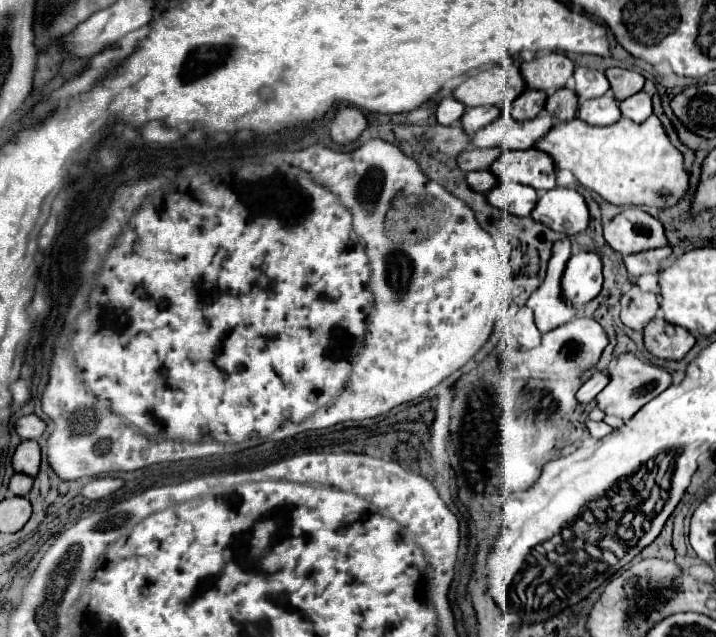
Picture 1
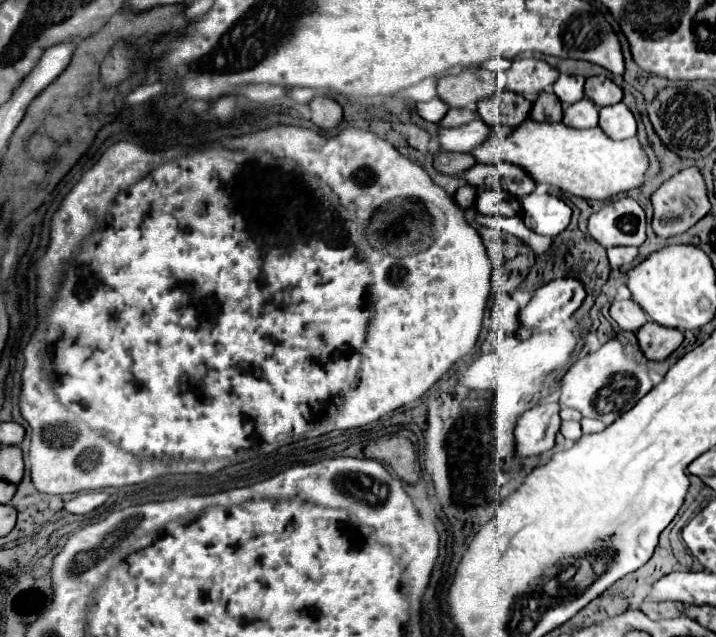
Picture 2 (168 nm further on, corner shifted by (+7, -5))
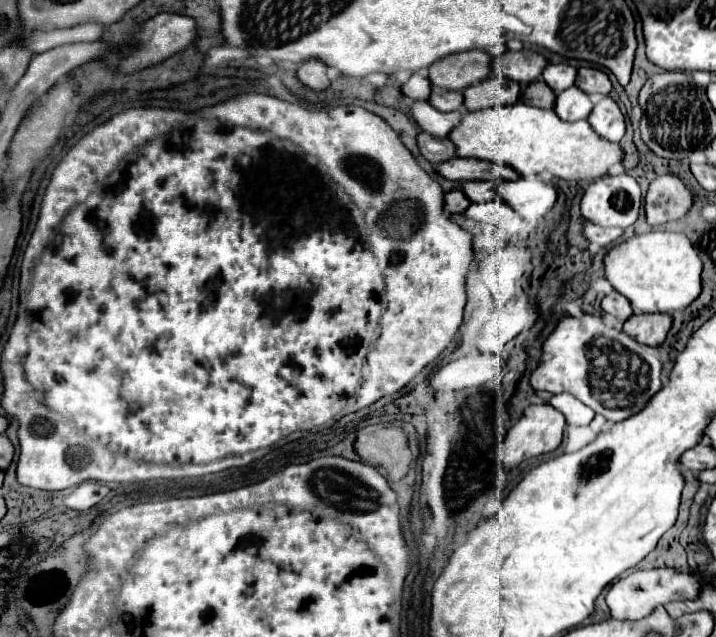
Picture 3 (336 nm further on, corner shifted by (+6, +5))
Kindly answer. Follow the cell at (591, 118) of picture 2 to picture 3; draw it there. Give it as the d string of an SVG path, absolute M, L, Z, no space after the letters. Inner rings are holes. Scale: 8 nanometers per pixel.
M569 87L557 95L555 113L565 121L587 119L593 109L593 103L587 93L581 93L579 87Z

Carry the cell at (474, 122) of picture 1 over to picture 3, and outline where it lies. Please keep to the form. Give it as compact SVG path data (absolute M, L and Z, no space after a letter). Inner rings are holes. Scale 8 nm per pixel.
M433 87L429 95L429 103L439 111L457 111L463 107L463 93Z

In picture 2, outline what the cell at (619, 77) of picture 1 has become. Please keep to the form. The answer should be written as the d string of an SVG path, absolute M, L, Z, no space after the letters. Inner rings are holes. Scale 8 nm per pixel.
M598 75L598 77L590 77L586 81L586 97L590 97L598 107L604 105L614 105L620 103L624 97L624 91L620 85L616 85L610 77L606 75Z

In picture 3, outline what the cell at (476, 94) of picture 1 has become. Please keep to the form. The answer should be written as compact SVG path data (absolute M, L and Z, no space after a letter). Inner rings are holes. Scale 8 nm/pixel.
M481 49L453 53L429 67L429 81L447 91L465 91L489 75L491 61L493 57Z

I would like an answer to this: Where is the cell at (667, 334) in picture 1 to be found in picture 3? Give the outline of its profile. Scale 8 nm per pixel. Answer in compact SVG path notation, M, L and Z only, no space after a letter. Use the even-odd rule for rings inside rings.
M641 313L641 315L633 315L625 321L623 331L633 337L635 341L649 345L649 347L657 347L665 341L669 329L671 329L673 319L665 313Z

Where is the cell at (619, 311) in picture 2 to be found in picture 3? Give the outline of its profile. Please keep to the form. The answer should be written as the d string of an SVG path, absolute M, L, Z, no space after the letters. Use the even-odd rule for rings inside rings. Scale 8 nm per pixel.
M617 291L609 293L609 295L601 301L601 309L603 309L605 313L613 315L613 317L619 319L619 321L627 321L627 319L633 315L633 307L631 307L629 301L627 301L621 293L617 293Z

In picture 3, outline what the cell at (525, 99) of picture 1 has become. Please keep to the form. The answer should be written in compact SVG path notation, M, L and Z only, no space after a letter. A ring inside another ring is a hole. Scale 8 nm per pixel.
M495 75L495 77L487 77L485 81L479 81L477 85L471 85L469 89L465 89L463 95L465 95L465 107L469 111L475 111L495 105L517 103L521 97L521 87L515 81Z

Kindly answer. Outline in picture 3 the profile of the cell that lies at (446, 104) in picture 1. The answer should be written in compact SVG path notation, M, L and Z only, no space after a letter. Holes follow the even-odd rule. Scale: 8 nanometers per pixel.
M413 73L411 79L401 87L403 95L407 95L409 99L419 99L419 101L427 101L429 93L431 93L431 83L421 77L419 73Z

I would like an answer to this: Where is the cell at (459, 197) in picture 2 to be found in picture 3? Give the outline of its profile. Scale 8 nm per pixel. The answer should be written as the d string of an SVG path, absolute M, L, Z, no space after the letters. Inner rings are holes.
M453 189L445 195L445 211L455 215L455 213L463 213L469 207L469 199L461 193L461 189Z

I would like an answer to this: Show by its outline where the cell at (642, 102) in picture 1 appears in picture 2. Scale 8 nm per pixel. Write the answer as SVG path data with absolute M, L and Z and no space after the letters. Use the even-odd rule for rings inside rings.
M616 103L610 107L600 109L600 123L598 123L612 139L626 139L636 135L638 121L634 113L628 109L626 103Z

